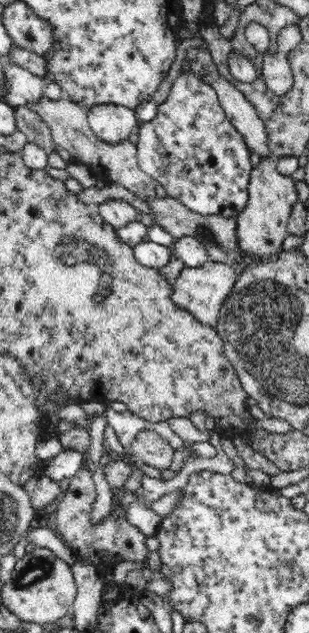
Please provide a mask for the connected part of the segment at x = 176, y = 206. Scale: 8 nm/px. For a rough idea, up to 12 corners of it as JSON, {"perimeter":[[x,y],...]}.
{"perimeter":[[177,198],[144,200],[176,240],[197,237],[209,259],[252,262],[236,243],[236,217],[202,215]]}

